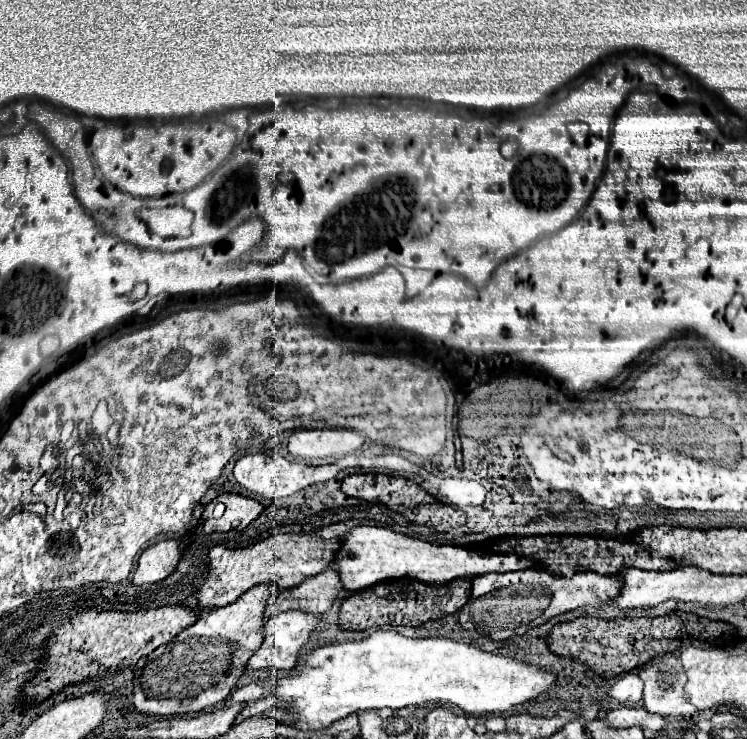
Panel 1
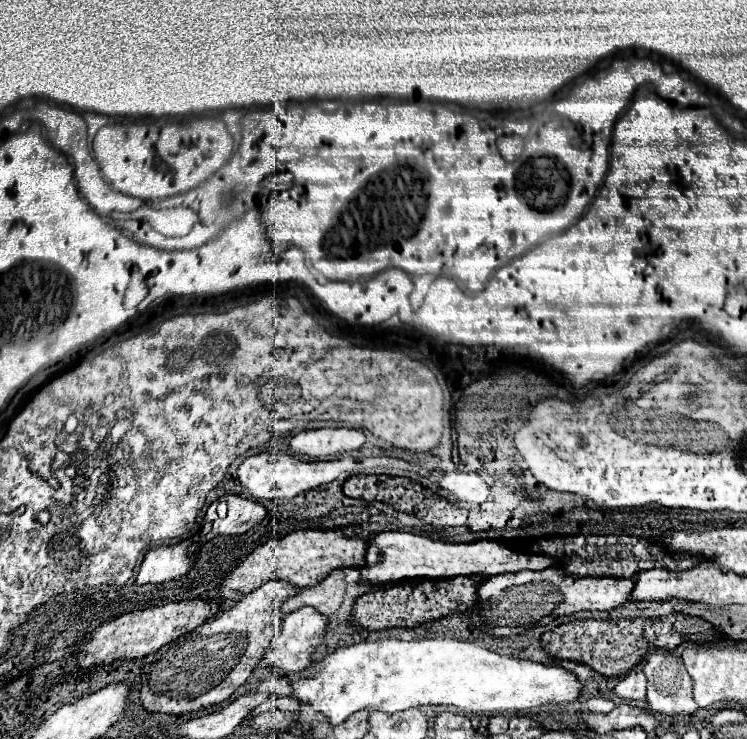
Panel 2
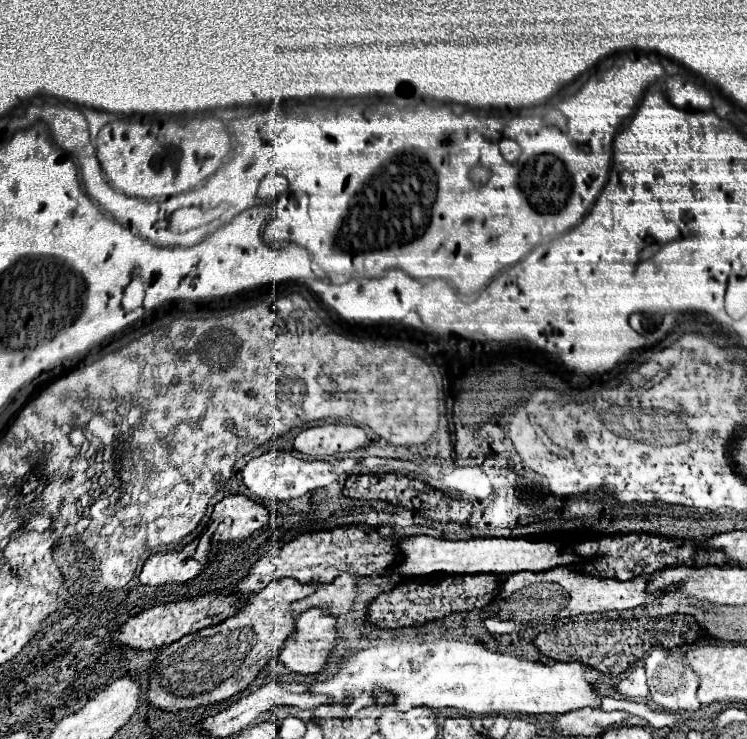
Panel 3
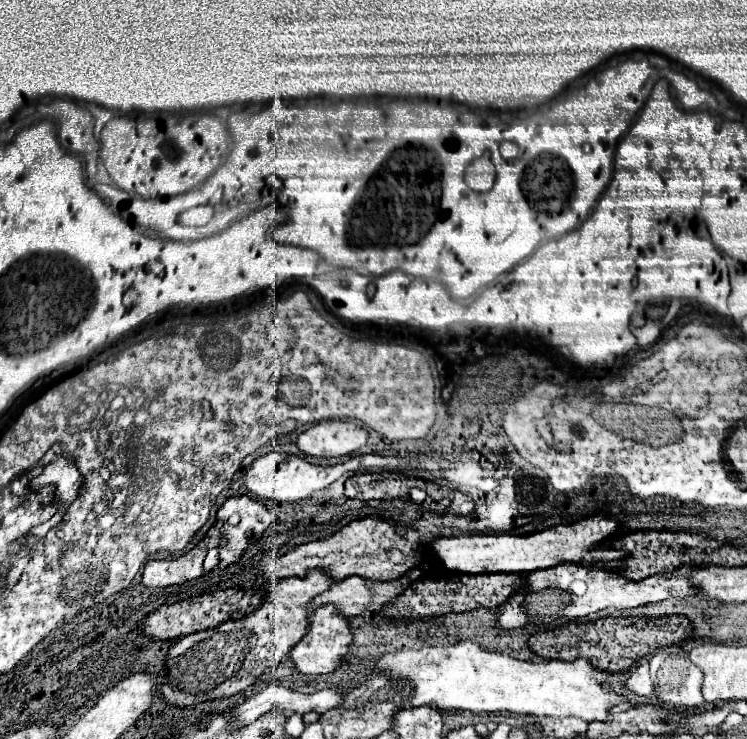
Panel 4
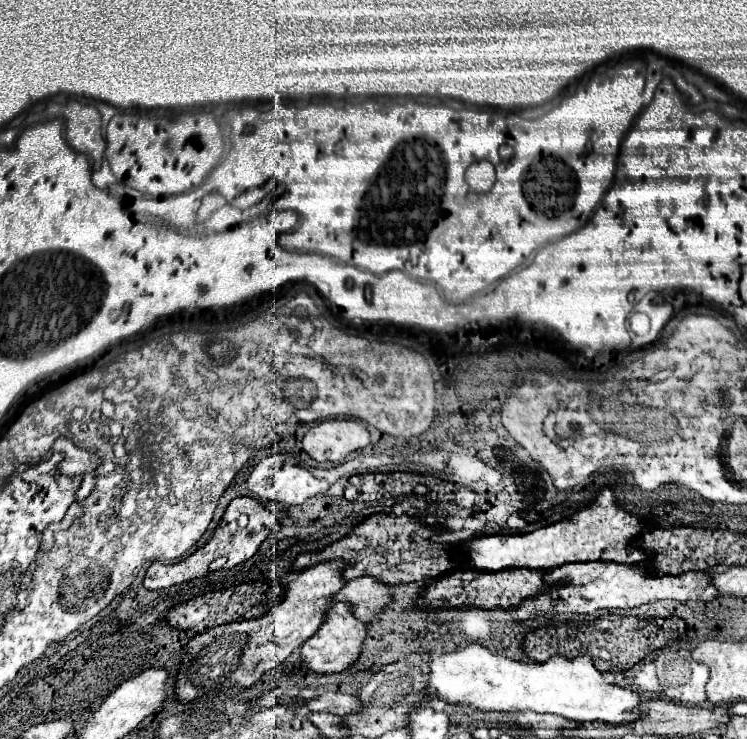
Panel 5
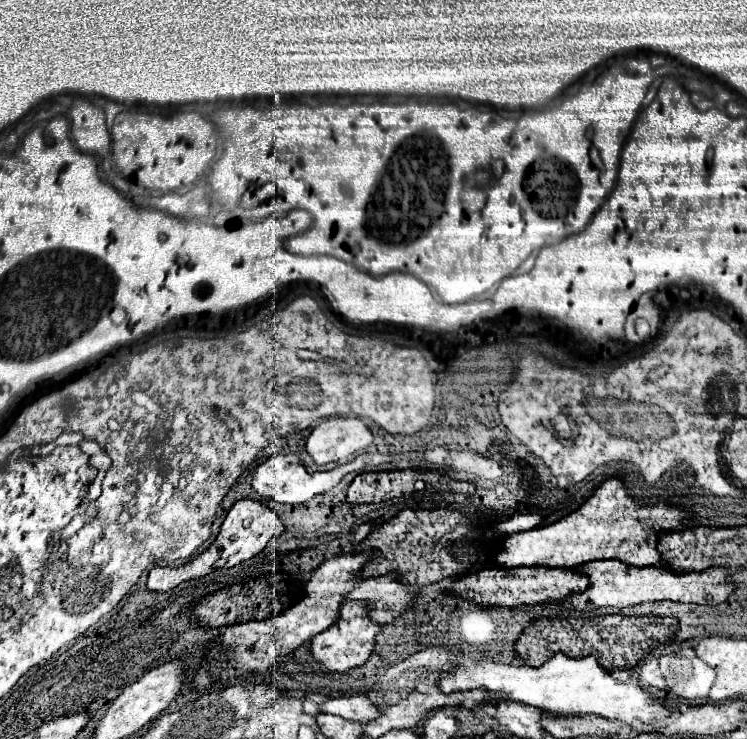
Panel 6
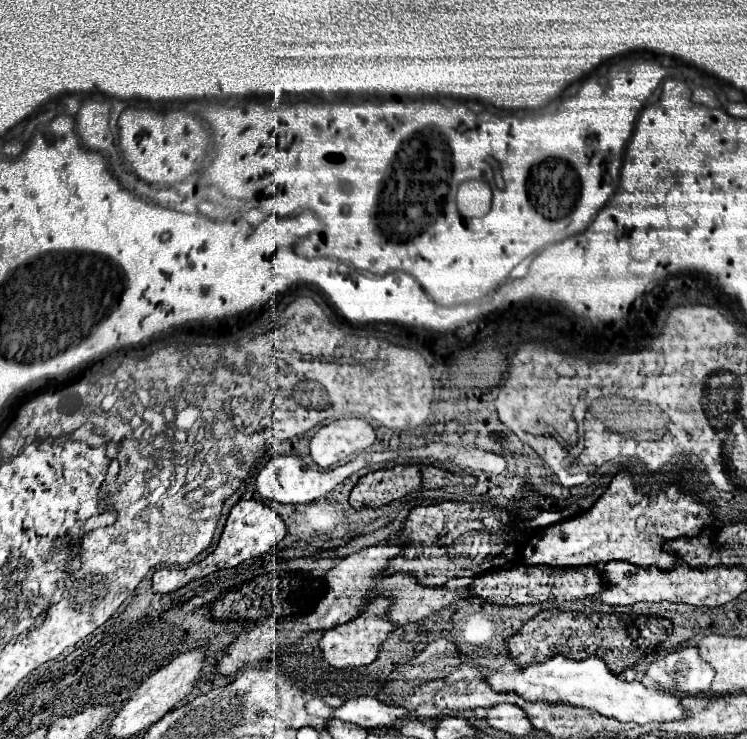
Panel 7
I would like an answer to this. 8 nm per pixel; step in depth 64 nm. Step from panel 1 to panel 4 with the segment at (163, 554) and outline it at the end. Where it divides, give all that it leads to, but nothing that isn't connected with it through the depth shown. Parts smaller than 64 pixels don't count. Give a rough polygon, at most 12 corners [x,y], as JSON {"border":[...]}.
{"border":[[202,552],[150,560],[142,584],[164,588],[202,576]]}

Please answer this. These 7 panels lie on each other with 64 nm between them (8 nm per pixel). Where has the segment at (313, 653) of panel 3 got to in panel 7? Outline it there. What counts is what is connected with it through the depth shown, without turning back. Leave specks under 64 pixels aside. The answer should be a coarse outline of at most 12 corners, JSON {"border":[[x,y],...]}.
{"border":[[376,596],[318,640],[334,668],[374,662],[392,632],[390,602]]}

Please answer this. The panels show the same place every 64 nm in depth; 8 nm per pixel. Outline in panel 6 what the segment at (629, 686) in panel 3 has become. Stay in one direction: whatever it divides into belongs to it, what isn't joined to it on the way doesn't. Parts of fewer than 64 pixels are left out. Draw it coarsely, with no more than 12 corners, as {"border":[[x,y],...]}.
{"border":[[657,659],[646,661],[640,680],[646,688],[665,689],[667,684],[659,670]]}

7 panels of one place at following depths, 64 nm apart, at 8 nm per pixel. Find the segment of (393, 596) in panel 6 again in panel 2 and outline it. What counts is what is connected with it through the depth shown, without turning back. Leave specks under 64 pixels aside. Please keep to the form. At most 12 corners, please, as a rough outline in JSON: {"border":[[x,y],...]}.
{"border":[[344,570],[330,572],[316,586],[288,596],[280,610],[312,606],[330,616],[338,610]]}

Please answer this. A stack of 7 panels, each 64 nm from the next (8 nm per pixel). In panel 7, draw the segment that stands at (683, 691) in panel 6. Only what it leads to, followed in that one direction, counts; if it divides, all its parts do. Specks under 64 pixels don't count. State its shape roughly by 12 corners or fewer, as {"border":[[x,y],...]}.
{"border":[[684,648],[664,658],[676,690],[710,692],[714,668]]}

